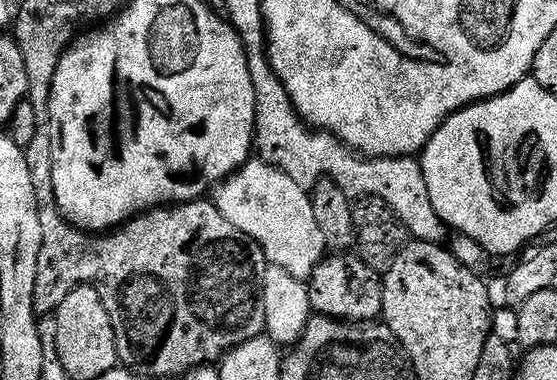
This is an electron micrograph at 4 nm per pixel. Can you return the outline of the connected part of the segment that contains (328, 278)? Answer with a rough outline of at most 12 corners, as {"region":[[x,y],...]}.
{"region":[[328,255],[307,282],[313,314],[372,323],[381,274]]}

